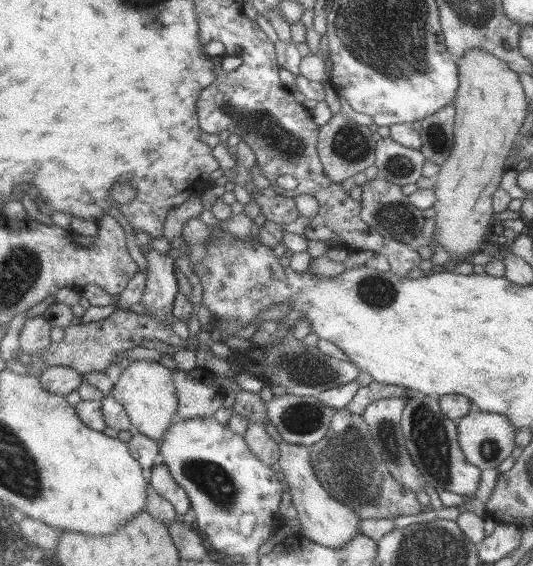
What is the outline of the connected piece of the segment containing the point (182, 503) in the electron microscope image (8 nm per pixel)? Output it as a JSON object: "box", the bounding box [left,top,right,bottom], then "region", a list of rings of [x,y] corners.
{"box":[148,463,191,515],"region":[[[165,463],[153,467],[148,482],[155,489],[155,492],[159,493],[159,496],[173,505],[176,513],[184,515],[189,510],[191,511],[187,493],[173,479]]]}

